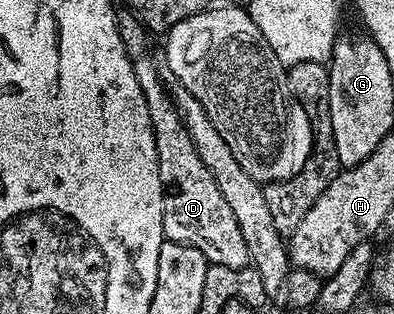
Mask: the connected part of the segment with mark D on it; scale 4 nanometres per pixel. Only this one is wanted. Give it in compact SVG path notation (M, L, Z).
M144 56L134 59L134 63L137 84L141 84L141 92L145 92L145 104L149 104L149 120L153 124L157 144L166 241L197 248L213 266L241 268L248 265L241 228L237 228L237 220L233 220L233 212L230 211L229 204L225 204L225 196L221 196L221 188L217 188L217 182L213 180L209 168L205 168L201 156L197 156L197 148L193 148L193 140L183 127L179 109L171 101L168 87L163 87L163 78L159 75L154 60L151 56Z

